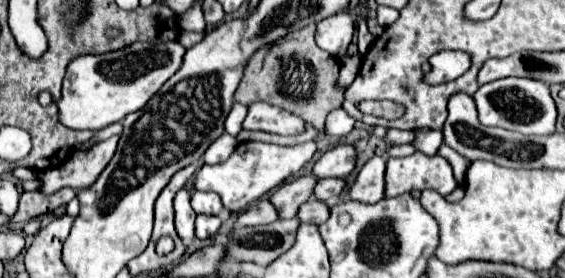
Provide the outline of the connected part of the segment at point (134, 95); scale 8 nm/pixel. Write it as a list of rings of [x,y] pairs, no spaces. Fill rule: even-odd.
[[[134,42],[128,48],[100,54],[78,56],[64,78],[62,98],[58,100],[58,120],[72,130],[102,130],[120,122],[126,114],[146,106],[160,86],[182,66],[184,46],[178,42]]]

